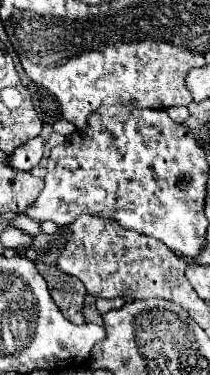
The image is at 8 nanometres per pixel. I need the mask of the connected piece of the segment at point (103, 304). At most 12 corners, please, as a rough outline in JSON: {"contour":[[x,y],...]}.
{"contour":[[122,297],[96,299],[98,311],[104,315],[110,309],[124,305]]}

